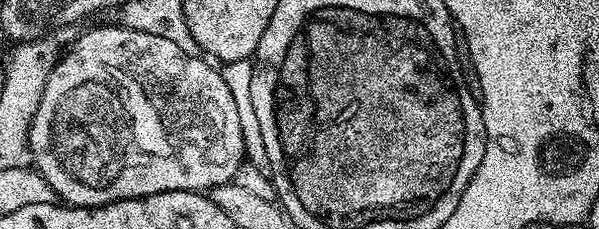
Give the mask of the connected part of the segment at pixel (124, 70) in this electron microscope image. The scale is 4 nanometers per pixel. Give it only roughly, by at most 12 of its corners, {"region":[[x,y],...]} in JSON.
{"region":[[119,23],[46,79],[32,165],[73,207],[225,185],[220,69]]}

